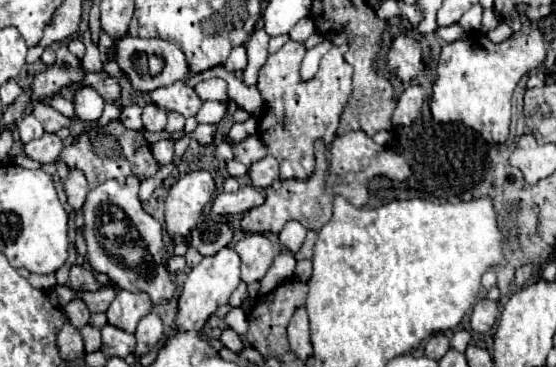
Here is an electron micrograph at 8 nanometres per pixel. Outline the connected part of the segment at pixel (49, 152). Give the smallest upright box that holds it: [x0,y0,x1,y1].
[25,132,63,164]

